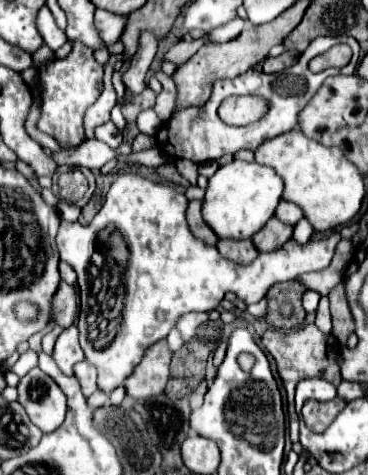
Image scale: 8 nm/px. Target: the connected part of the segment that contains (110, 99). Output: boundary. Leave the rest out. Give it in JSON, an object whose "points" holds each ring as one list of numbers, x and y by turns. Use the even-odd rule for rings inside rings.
{"points":[[119,56,109,58,107,64,103,66,103,92,97,98,97,102,85,114,85,134,87,134,87,138,93,138,95,126,101,126,101,124,109,122,109,112,115,106,115,90,111,86,111,74,113,74,113,66,115,66,117,60,119,60]]}

